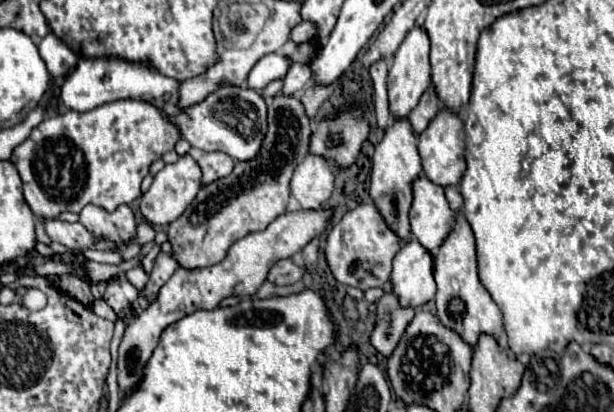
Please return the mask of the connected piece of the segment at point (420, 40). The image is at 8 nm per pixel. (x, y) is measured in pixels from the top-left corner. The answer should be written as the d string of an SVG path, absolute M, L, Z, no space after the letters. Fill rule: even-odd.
M415 27L407 33L405 41L395 53L393 65L387 77L387 91L389 91L389 111L395 119L407 119L409 113L417 107L421 95L431 85L431 71L429 71L429 37L421 27Z

